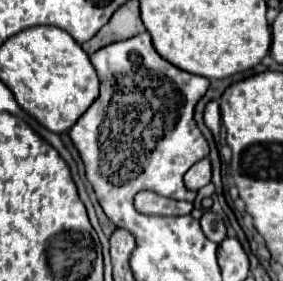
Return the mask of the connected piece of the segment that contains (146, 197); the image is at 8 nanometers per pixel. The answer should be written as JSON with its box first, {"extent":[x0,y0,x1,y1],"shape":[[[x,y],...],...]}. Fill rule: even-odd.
{"extent":[136,191,192,215],"shape":[[[142,191],[136,195],[136,209],[146,215],[188,215],[192,211],[192,203],[174,201],[152,191]]]}

